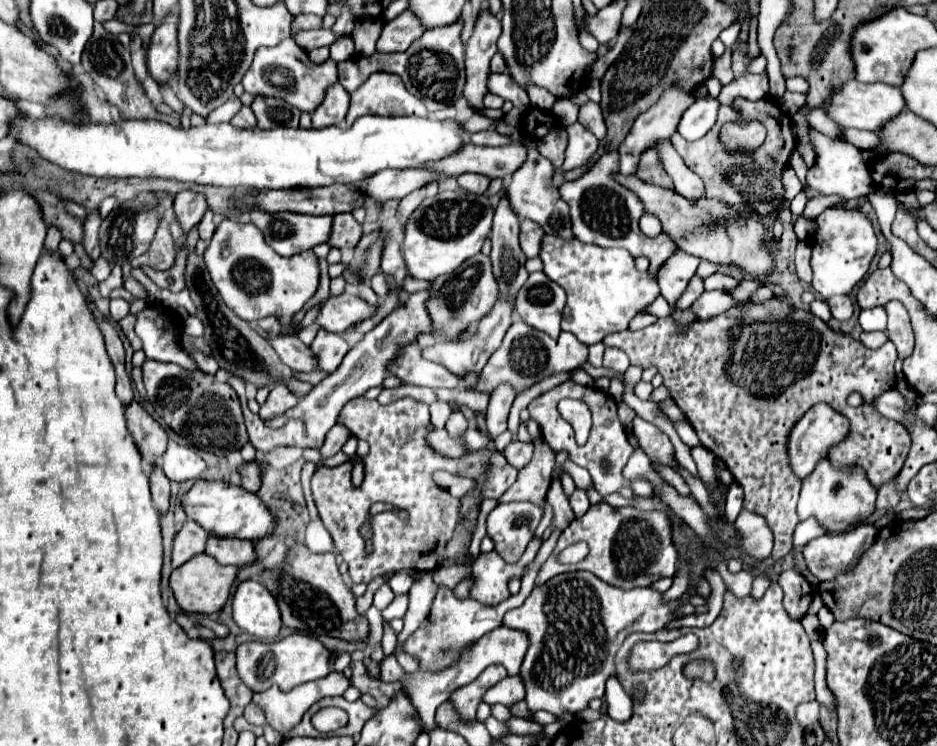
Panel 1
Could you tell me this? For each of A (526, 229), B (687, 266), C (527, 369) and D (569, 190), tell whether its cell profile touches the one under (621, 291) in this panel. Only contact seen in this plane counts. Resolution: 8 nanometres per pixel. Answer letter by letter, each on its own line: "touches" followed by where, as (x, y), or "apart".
A: touches (540, 244)
B: touches (657, 283)
C: touches (576, 337)
D: touches (604, 246)

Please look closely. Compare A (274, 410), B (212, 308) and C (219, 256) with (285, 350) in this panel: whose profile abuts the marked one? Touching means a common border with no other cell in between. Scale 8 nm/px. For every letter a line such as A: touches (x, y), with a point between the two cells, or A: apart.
A: apart
B: touches (279, 356)
C: touches (287, 335)

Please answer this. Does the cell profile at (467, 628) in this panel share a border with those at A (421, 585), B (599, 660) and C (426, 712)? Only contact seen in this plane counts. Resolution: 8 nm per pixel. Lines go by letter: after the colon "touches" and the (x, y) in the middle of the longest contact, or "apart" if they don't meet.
A: touches (424, 618)
B: touches (506, 612)
C: touches (460, 656)

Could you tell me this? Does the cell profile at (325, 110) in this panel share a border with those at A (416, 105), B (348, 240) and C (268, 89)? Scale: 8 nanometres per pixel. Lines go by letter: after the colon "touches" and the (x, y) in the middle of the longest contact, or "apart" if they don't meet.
A: touches (347, 109)
B: apart
C: touches (324, 98)

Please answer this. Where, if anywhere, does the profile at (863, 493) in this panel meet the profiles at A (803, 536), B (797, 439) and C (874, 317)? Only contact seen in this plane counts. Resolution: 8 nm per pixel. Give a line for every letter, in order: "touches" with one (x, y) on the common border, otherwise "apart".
A: touches (817, 522)
B: touches (815, 468)
C: apart

